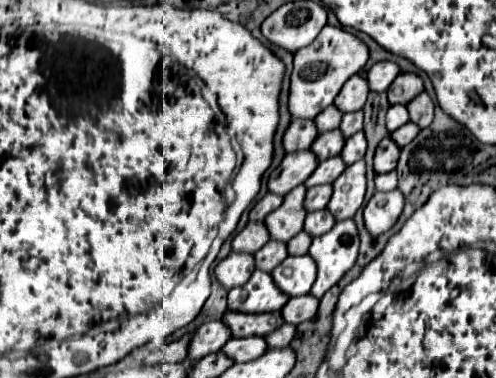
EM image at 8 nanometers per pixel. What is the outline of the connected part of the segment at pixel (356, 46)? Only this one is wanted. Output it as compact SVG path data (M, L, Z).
M325 25L323 31L317 35L317 39L295 53L293 59L293 73L291 73L291 87L289 87L289 113L293 119L315 119L317 113L321 113L325 107L333 103L343 83L355 75L369 59L367 45L357 39L355 35Z

